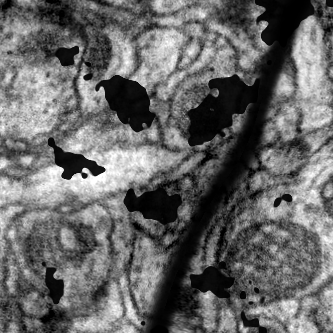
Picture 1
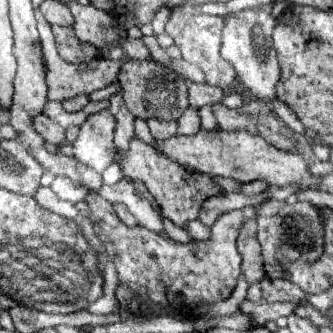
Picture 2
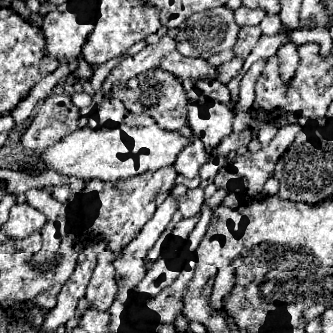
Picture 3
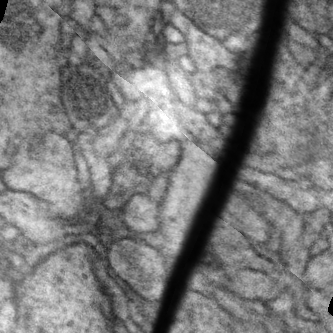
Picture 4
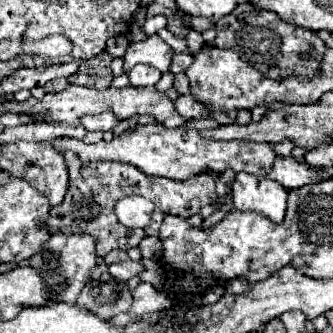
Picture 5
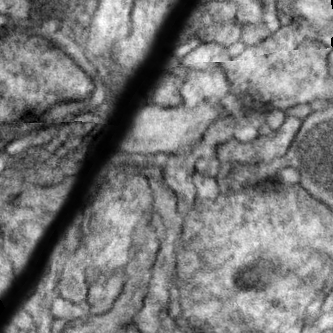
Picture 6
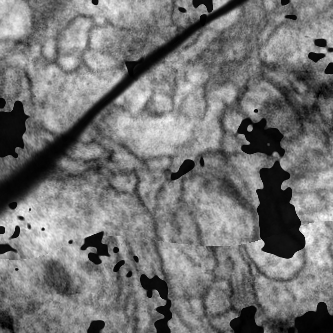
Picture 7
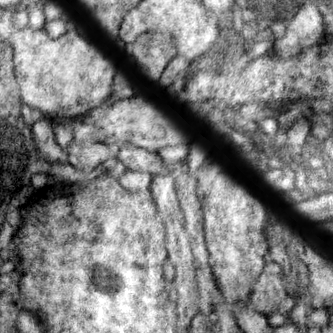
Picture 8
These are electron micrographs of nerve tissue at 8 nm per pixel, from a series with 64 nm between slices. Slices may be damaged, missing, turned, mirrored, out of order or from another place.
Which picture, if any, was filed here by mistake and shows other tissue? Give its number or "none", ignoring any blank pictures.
5

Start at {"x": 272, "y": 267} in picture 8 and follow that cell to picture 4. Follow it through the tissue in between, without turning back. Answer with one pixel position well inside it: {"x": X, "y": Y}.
{"x": 250, "y": 285}

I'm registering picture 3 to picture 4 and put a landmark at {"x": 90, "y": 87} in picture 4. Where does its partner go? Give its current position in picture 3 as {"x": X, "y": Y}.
{"x": 215, "y": 36}

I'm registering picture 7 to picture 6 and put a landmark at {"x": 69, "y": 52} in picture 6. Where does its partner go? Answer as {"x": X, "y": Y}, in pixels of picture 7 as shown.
{"x": 279, "y": 20}

